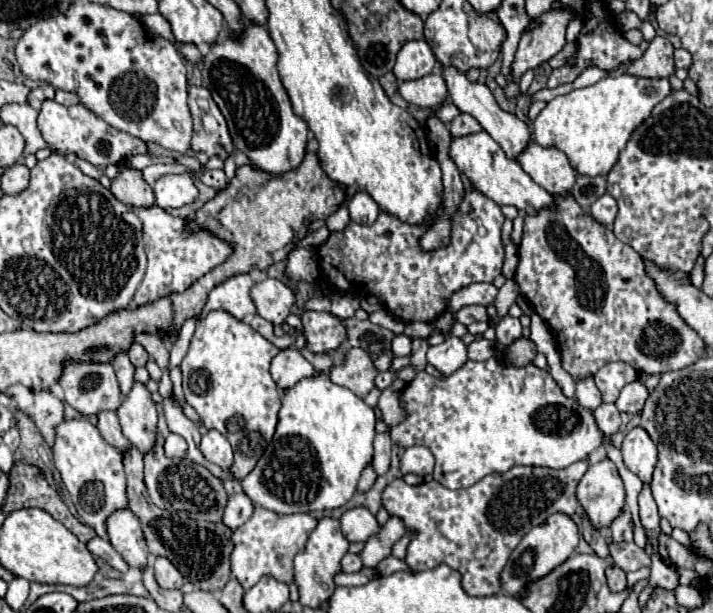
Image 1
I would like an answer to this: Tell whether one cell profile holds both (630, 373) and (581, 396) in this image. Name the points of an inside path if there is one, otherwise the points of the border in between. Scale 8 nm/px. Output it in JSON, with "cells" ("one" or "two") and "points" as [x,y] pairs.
{"cells":"two","points":[[593,378],[594,383],[596,383],[597,390],[600,390],[603,402]]}

